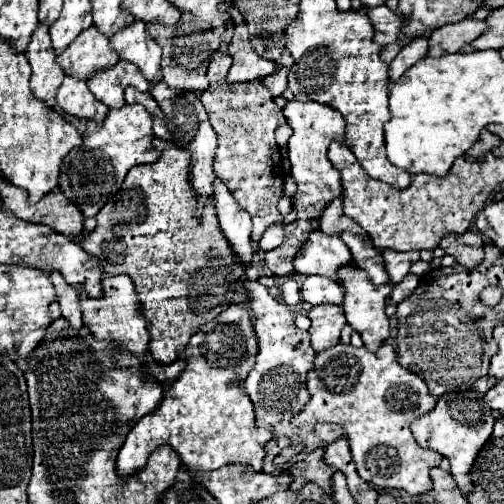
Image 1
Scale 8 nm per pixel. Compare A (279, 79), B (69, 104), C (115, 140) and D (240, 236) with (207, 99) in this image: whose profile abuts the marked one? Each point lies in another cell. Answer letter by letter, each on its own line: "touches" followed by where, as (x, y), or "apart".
A: touches (268, 89)
B: apart
C: apart
D: touches (239, 207)

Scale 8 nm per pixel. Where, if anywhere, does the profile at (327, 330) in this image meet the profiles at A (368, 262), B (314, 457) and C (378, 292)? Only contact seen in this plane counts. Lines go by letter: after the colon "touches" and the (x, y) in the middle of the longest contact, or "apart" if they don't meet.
A: apart
B: apart
C: touches (344, 314)

